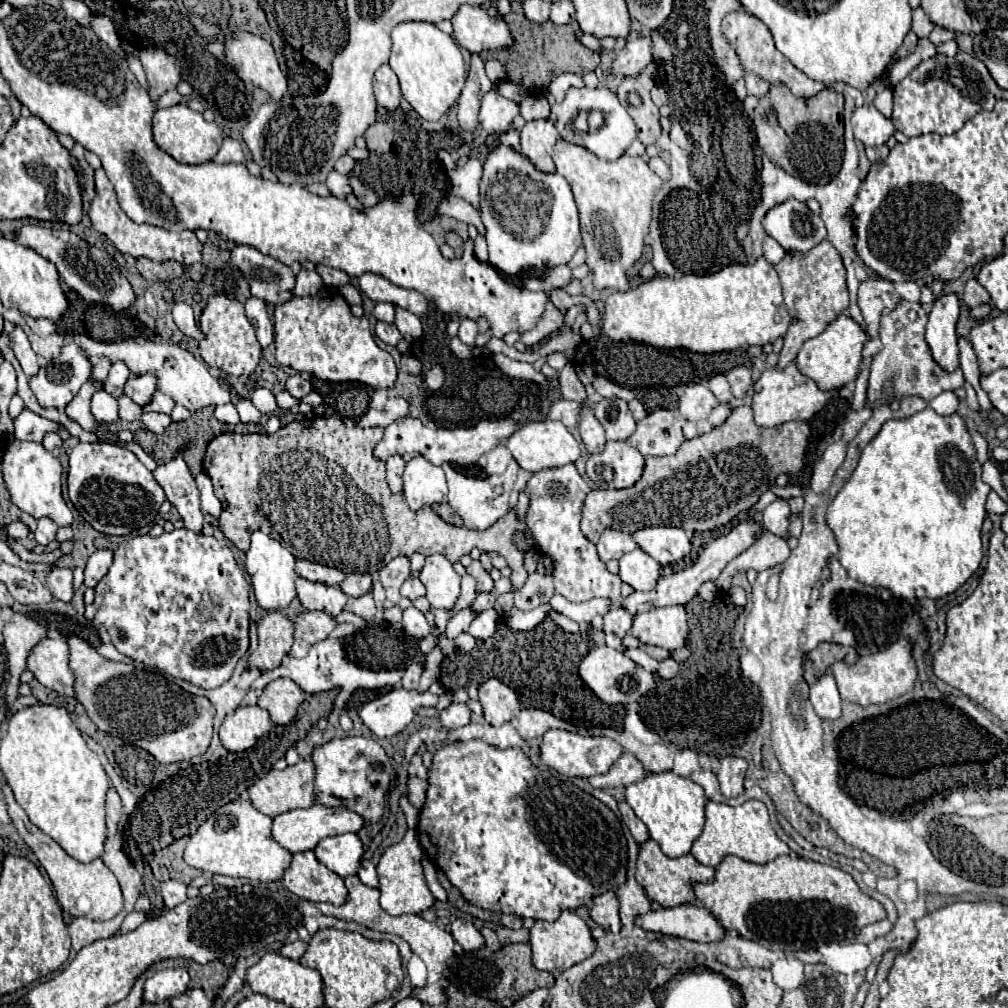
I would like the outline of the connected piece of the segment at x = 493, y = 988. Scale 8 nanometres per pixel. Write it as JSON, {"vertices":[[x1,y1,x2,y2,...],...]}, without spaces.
{"vertices":[[516,943,516,945,504,945,500,951,490,951,490,949,480,949,472,953,458,953,450,965,446,977,450,979,452,985,476,993,482,997,488,997,492,1001,502,1003,504,999,518,1001,524,995,532,993,534,989,540,987,552,987,554,985,554,975,548,971,540,971,532,965,532,949,528,943]]}

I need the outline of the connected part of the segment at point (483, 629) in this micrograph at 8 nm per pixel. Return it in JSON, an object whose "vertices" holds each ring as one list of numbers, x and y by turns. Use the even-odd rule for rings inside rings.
{"vertices":[[486,609,478,615,478,619,474,619,472,627,468,633,472,633,476,639,486,639,496,631,496,621,498,621,498,613,494,609]]}

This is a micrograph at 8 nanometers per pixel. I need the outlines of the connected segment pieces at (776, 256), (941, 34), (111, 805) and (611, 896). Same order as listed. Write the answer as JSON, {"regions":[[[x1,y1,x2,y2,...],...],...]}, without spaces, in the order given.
{"regions":[[[766,237,764,239,764,257,766,257,768,263,772,263,772,265,780,263,780,259,784,257,784,253,786,251,782,249,782,245,778,241,774,241,772,237]],[[936,25,934,31,930,33,930,41,932,41,934,45,938,45,940,41,950,41,950,39,956,39,956,33,954,33,954,31,948,31,948,29,940,27,940,25]],[[110,787,108,795,106,795,106,825,108,825,108,837,112,837,116,833,118,827,118,819,120,819,120,797,118,793]],[[614,891,602,893,600,897,594,897,592,907,590,907,590,917,604,929,616,933,622,923,620,923,620,915,618,915,618,897]]]}

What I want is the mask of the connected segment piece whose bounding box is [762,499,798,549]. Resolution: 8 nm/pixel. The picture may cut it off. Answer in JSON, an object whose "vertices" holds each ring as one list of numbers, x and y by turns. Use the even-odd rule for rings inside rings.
{"vertices":[[778,499,778,501,770,503,770,505,762,511,762,523,764,523,764,527,766,527,770,533,774,533,774,535,786,539,788,545,790,545,790,549,794,549,794,547,798,545,798,539,794,539,794,537,788,533,790,507,788,507,788,501,786,501,786,499]]}

